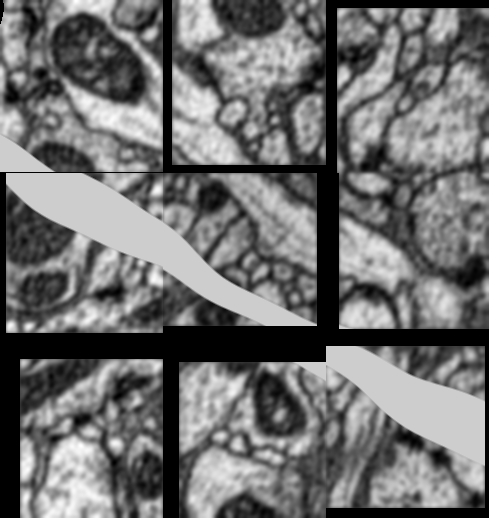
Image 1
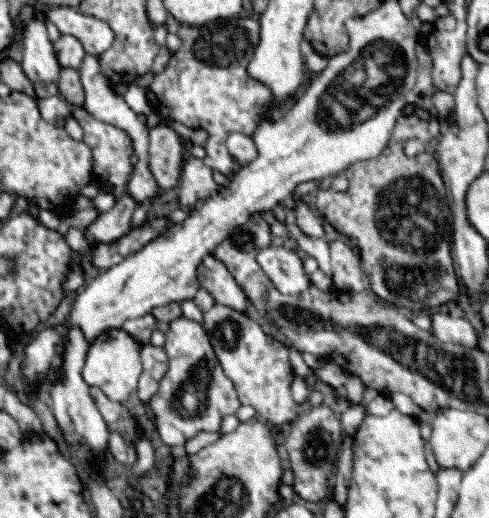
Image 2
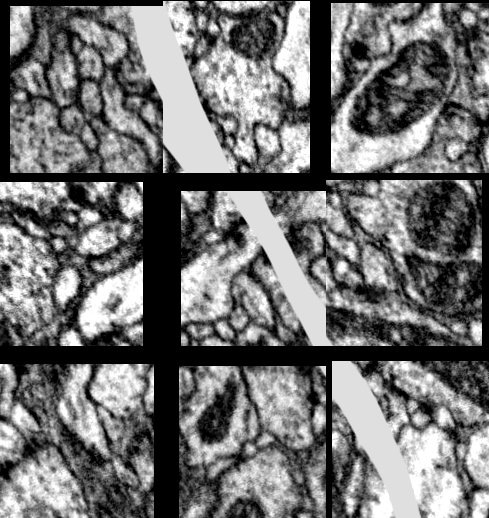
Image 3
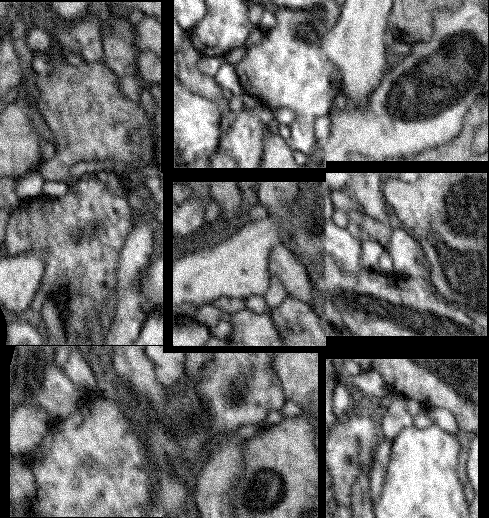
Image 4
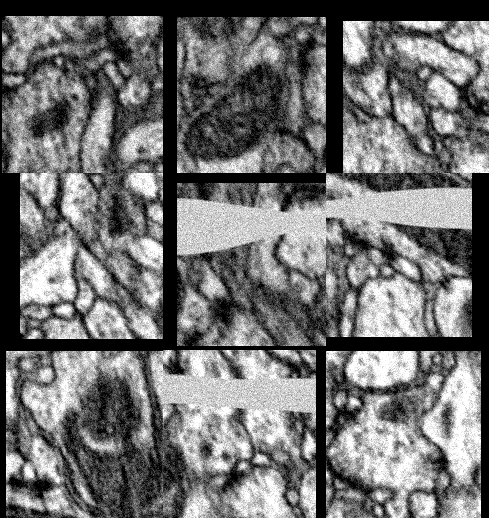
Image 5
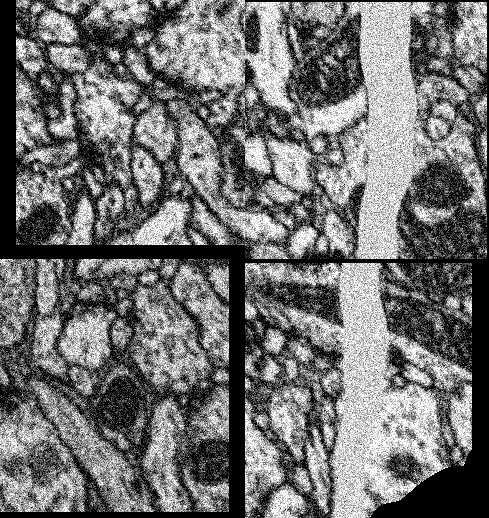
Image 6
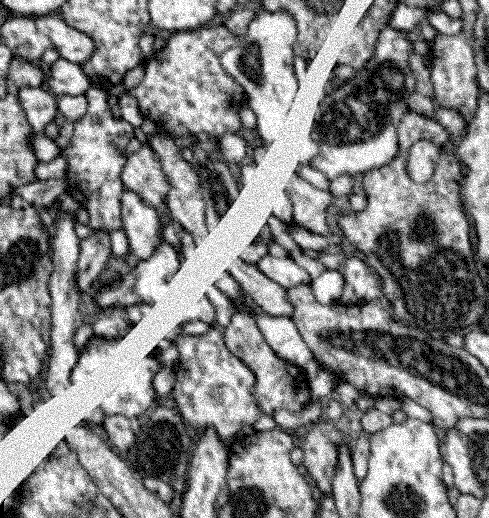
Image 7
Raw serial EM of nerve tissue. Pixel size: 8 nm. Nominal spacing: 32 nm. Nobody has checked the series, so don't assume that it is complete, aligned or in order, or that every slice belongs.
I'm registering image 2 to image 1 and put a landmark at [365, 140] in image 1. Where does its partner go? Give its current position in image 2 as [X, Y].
[111, 161]

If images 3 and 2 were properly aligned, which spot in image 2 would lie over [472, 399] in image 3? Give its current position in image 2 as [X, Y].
[433, 385]

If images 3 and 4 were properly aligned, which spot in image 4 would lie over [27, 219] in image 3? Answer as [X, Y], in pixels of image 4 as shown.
[112, 179]

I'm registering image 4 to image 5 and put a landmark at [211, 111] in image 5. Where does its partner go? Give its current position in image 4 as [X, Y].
[413, 70]

